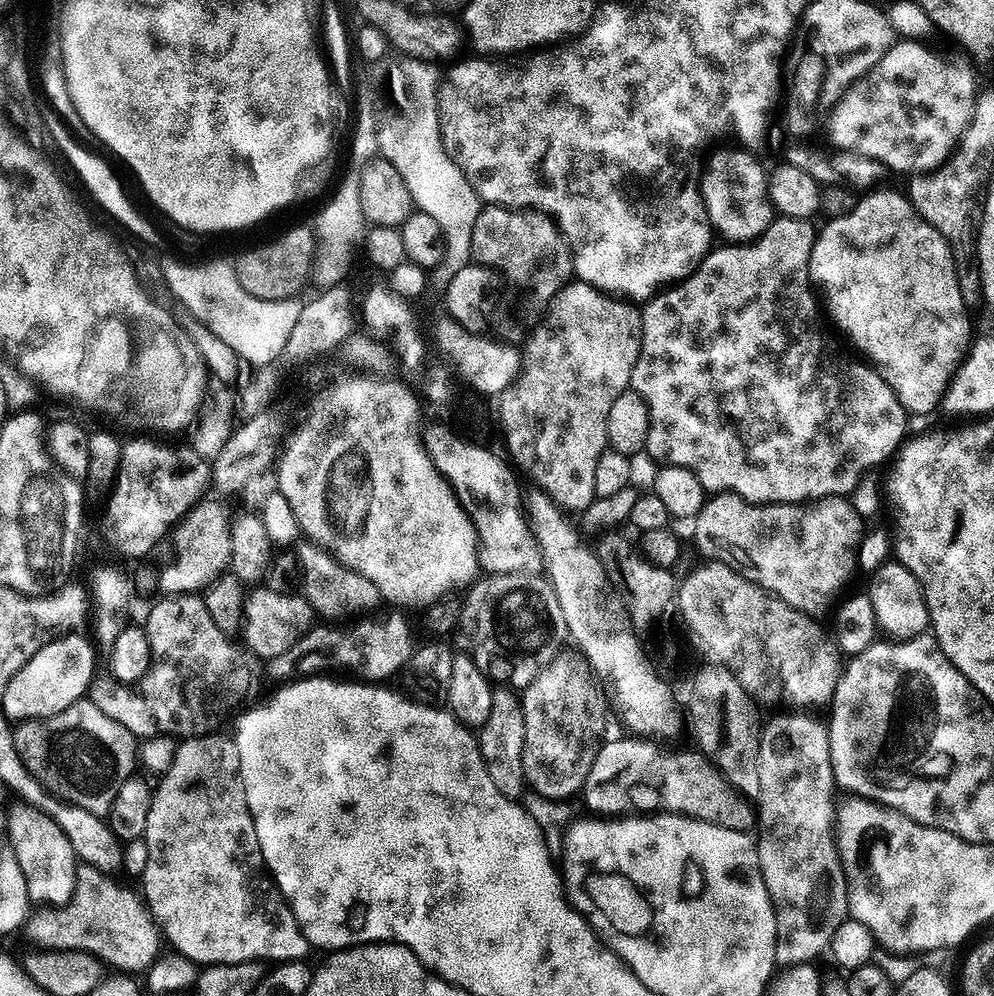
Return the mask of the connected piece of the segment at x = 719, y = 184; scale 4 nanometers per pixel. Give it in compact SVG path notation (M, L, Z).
M743 147L724 148L712 156L704 181L699 181L700 197L708 211L708 223L725 236L728 242L751 242L772 223L774 209L768 198L766 168L755 160L751 151Z

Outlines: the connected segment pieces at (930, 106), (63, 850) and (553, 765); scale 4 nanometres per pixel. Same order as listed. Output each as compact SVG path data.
M904 38L893 43L884 57L831 105L828 140L833 144L833 149L874 158L893 173L927 174L939 168L959 143L972 121L977 95L976 76L970 69L964 68L959 72L942 57L935 56L924 42L916 38Z
M16 802L8 812L6 831L8 845L14 850L18 866L26 878L29 901L36 903L37 900L40 906L68 904L76 885L78 857L56 821L30 804Z
M562 650L520 696L525 719L524 778L535 793L554 800L568 800L583 791L597 753L590 743L604 738L608 712L610 716L609 699L596 686L587 660L567 652Z

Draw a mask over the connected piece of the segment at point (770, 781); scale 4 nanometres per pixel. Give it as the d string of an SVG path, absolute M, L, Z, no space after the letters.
M788 710L785 716L776 716L772 721L763 725L760 734L760 757L758 758L758 782L760 783L760 795L758 797L758 829L760 828L760 840L755 841L758 862L762 870L762 878L766 882L766 890L772 899L772 905L776 911L776 963L781 969L792 968L795 964L806 964L815 961L819 952L827 953L829 944L834 938L834 932L848 916L848 881L844 878L844 868L840 865L840 851L836 848L836 833L834 821L836 819L837 801L832 800L832 788L834 789L834 777L832 774L832 759L830 758L830 746L828 745L828 725L823 719L815 720L807 716L804 710Z

